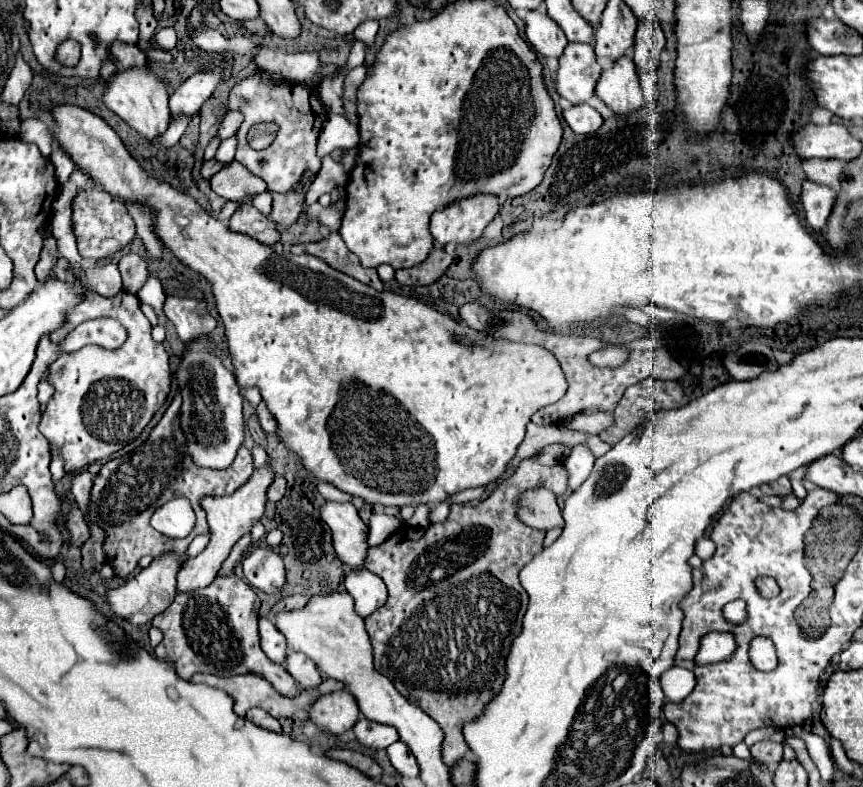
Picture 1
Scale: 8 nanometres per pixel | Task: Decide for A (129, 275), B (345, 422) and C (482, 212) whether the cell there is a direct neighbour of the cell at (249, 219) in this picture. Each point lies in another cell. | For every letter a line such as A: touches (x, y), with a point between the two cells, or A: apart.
A: apart
B: touches (250, 236)
C: apart

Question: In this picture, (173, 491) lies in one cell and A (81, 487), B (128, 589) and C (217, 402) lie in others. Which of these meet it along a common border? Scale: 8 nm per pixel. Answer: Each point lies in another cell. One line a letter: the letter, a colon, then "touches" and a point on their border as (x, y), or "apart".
A: touches (89, 499)
B: touches (172, 553)
C: touches (186, 441)

